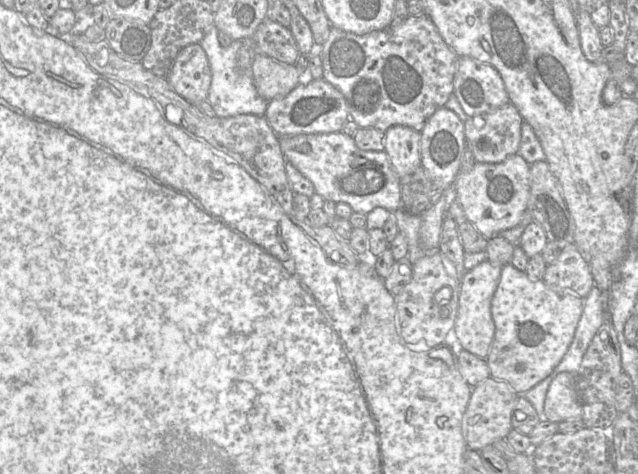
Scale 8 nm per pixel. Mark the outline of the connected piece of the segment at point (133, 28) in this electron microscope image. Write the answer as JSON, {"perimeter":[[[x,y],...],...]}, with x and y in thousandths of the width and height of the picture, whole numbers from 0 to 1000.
{"perimeter":[[[176,36],[165,59],[165,84],[191,122],[221,131],[235,99],[234,53],[193,36]]]}

